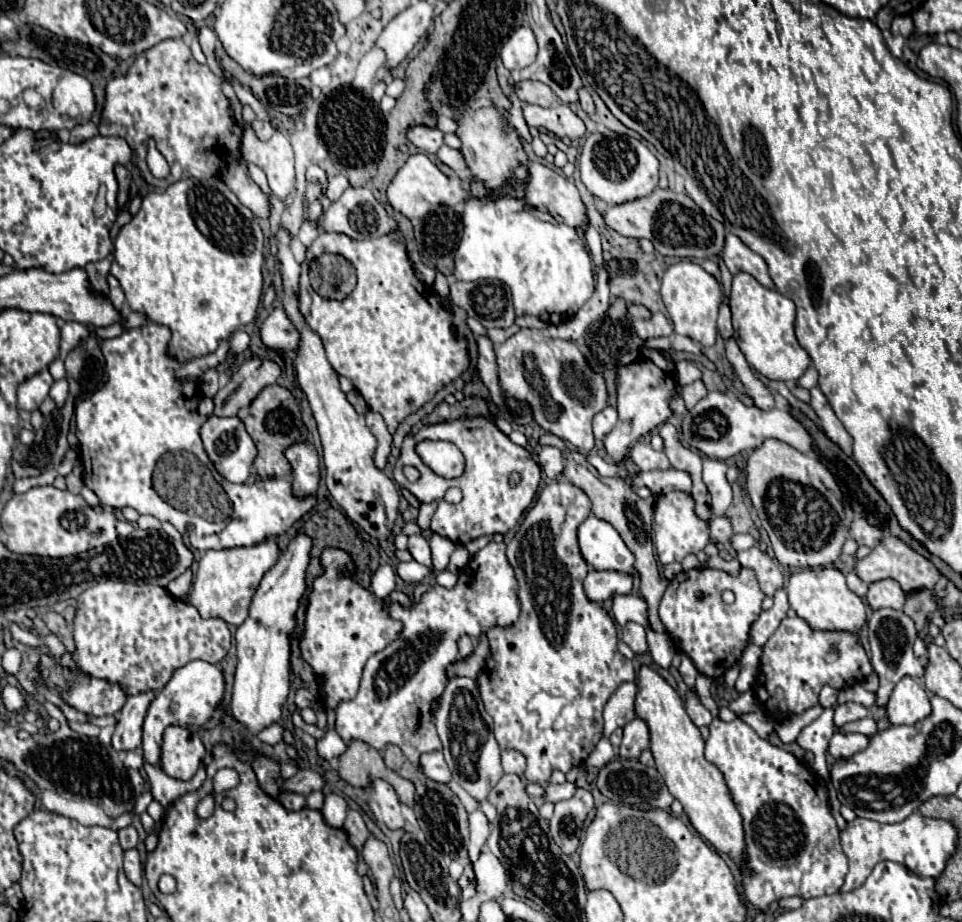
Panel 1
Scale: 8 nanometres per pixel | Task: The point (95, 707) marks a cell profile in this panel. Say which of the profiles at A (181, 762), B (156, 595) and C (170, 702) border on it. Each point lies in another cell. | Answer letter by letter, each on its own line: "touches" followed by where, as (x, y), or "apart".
A: apart
B: touches (99, 678)
C: apart

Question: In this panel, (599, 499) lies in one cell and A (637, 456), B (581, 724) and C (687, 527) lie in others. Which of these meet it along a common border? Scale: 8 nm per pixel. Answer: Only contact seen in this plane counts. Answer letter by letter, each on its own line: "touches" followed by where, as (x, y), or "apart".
A: apart
B: touches (581, 490)
C: touches (651, 533)

